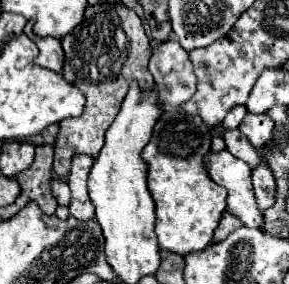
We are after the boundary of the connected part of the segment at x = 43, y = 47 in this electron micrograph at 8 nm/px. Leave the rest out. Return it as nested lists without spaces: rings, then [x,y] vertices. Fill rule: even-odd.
[[[29,20],[23,28],[23,32],[37,44],[39,48],[39,56],[37,56],[37,64],[47,68],[47,70],[53,70],[53,72],[61,72],[61,66],[63,66],[63,48],[61,48],[61,42],[57,38],[41,38],[33,32],[33,20]]]

